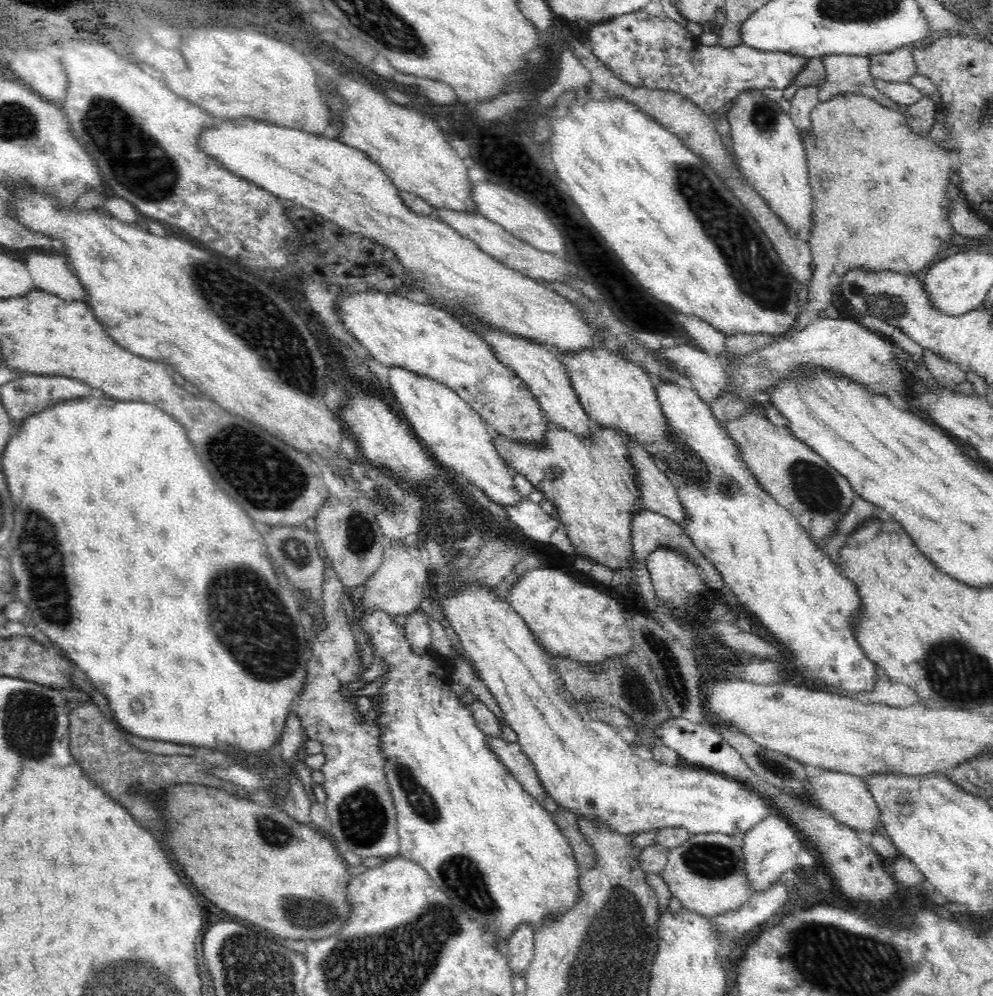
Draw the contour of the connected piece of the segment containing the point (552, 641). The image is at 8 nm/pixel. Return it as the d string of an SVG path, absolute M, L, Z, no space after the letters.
M541 566L522 574L511 587L508 601L542 649L556 659L570 657L584 664L603 663L610 657L627 655L637 645L626 627L628 616L618 601L562 570Z

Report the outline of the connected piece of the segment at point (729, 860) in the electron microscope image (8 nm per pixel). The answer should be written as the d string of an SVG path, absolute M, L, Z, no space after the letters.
M697 834L692 835L686 844L670 850L666 868L660 875L682 908L712 918L732 912L752 900L754 891L750 889L744 862L744 847L736 843L732 835Z

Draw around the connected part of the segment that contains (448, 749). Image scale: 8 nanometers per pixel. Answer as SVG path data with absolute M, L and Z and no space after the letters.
M362 605L355 606L356 614L352 614L354 625L352 629L364 632L364 636L372 643L374 658L381 658L389 666L389 670L381 676L382 688L371 698L373 704L379 706L376 712L377 726L382 737L380 737L381 751L383 752L384 772L389 784L394 806L397 810L397 831L400 839L400 850L398 856L406 860L418 863L432 877L435 884L440 887L452 899L456 906L462 908L474 921L482 922L484 927L490 931L491 940L508 939L513 936L519 924L528 923L534 927L534 932L541 929L541 926L552 917L559 917L562 913L568 912L580 898L578 879L579 868L575 861L573 848L568 839L560 833L555 820L544 809L541 802L535 799L524 787L514 778L506 765L502 764L500 758L492 752L490 745L486 743L486 736L476 724L472 707L460 703L458 696L450 690L452 688L452 667L442 658L439 653L426 651L416 653L410 647L410 641L404 632L404 626L394 622L384 610L374 610L369 615L362 615Z

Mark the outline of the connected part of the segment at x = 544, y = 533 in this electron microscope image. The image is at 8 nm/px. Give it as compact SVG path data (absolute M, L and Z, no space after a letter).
M524 498L506 509L509 520L514 526L518 526L528 538L550 544L550 536L554 534L560 522L555 515L550 516L542 511L540 503Z

